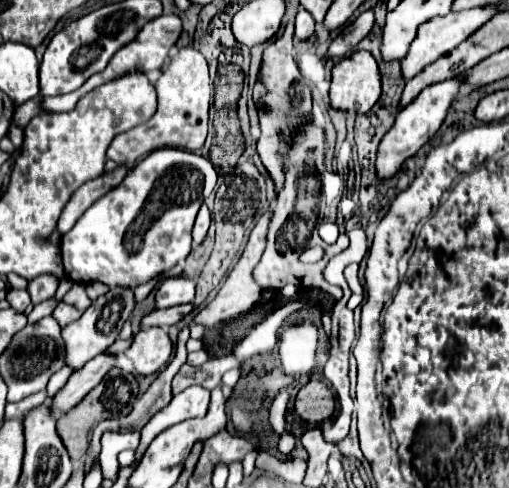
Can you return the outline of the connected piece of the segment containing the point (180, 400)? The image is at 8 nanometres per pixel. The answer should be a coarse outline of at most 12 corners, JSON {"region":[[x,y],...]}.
{"region":[[192,385],[174,395],[142,429],[140,449],[184,419],[204,417],[210,391]]}

